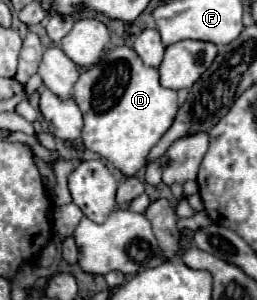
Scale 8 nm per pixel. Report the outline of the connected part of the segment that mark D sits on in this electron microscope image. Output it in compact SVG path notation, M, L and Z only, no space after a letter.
M127 46L109 50L107 54L101 56L101 60L95 66L83 70L75 84L73 98L81 108L85 120L83 134L81 134L85 148L107 158L125 176L133 176L139 168L145 166L145 158L149 150L167 132L167 128L173 124L173 118L177 114L177 92L163 88L159 84L159 72L155 68L145 66L141 58L137 58L137 52Z

